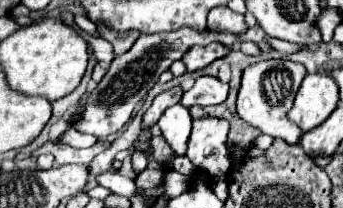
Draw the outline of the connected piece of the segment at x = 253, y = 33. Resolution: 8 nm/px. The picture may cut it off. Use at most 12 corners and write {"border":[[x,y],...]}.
{"border":[[257,23],[239,36],[241,42],[256,43],[265,38]]}

